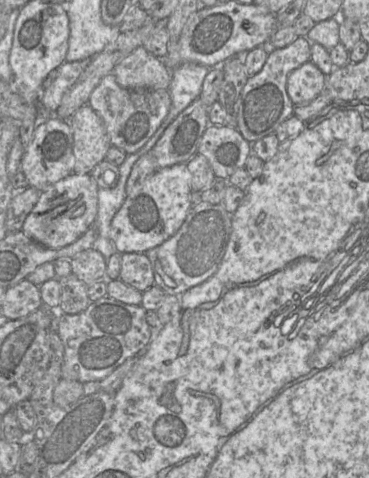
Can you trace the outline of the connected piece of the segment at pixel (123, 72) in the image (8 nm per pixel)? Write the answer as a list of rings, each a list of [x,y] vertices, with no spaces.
[[[143,46],[122,59],[112,74],[121,87],[131,90],[167,90],[172,79],[163,60]]]

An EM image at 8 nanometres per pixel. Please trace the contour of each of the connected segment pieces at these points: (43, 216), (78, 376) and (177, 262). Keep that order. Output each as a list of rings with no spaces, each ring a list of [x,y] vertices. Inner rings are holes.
[[[71,173],[40,192],[37,203],[23,223],[22,231],[49,248],[62,248],[73,243],[94,225],[98,211],[98,189],[90,174]]]
[[[108,295],[92,301],[78,314],[59,316],[58,334],[64,346],[62,379],[81,383],[101,381],[128,358],[144,351],[152,340],[151,327],[141,305],[127,304]]]
[[[201,202],[188,213],[180,230],[162,244],[144,252],[149,258],[155,284],[168,294],[183,293],[208,280],[220,266],[232,228],[233,214],[221,204]]]

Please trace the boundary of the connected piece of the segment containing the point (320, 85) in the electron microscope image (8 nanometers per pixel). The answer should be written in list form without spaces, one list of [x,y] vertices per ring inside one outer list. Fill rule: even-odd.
[[[311,61],[293,70],[288,75],[286,84],[292,103],[300,105],[318,97],[325,89],[326,78],[327,76]]]

